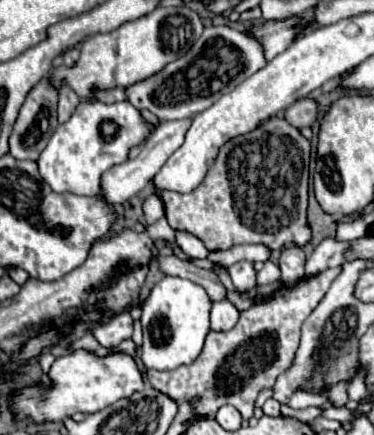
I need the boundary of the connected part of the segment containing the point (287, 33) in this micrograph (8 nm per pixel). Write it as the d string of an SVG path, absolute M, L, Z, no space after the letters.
M296 18L272 20L272 22L266 22L266 24L252 26L254 38L260 40L262 46L264 46L266 60L272 60L276 54L284 52L292 44L296 32L298 32Z

